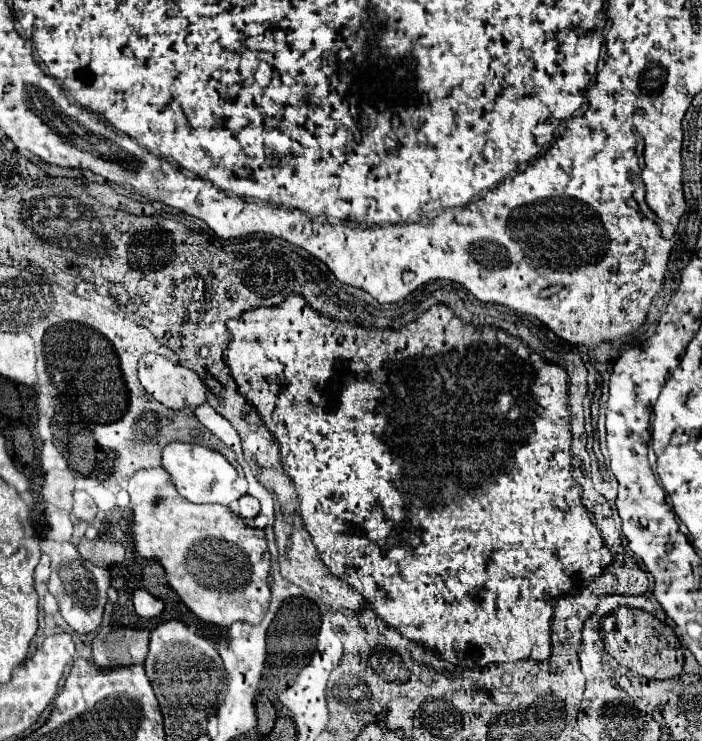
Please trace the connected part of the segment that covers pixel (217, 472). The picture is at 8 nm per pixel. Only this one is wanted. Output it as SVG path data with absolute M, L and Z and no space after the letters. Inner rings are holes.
M172 442L164 448L162 466L170 474L176 490L194 504L222 504L232 506L242 496L234 488L236 470L234 466L216 450L198 446L198 444L184 444L184 442Z

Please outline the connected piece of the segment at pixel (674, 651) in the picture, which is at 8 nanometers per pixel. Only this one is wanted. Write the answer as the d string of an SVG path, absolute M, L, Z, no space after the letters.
M616 608L606 618L602 618L600 638L606 646L606 652L616 658L624 668L646 676L650 680L668 680L682 672L684 666L684 650L674 630L654 618L650 612L640 608Z

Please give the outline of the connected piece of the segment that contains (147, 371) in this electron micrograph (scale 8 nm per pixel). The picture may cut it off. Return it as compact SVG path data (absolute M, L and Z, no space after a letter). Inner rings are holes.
M144 354L138 362L138 378L140 384L144 386L144 390L158 400L160 404L164 404L166 408L172 410L180 410L180 408L198 408L200 404L206 402L206 386L200 380L200 376L180 364L170 362L164 356L158 354Z

